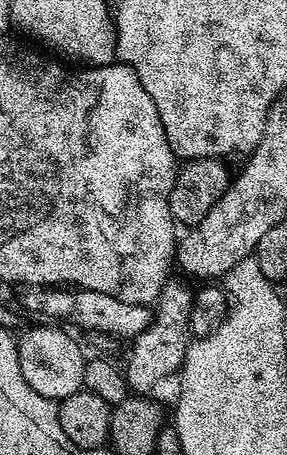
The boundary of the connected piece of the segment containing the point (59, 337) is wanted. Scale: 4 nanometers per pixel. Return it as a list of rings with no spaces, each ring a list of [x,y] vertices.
[[[49,322],[41,323],[45,324],[27,329],[17,340],[19,370],[23,370],[23,378],[27,378],[27,386],[31,386],[35,394],[60,402],[63,398],[71,398],[71,394],[82,391],[87,356],[81,353],[80,346],[64,332],[64,327]]]

